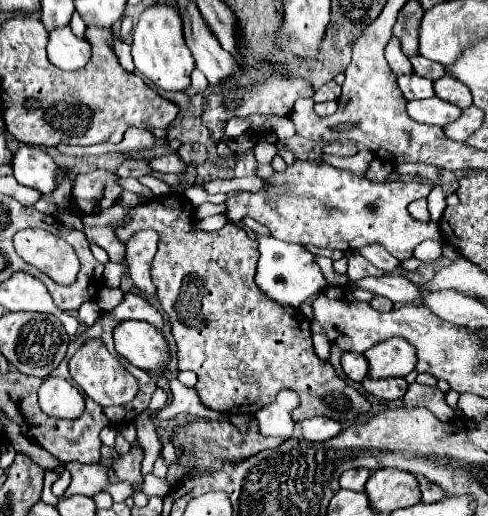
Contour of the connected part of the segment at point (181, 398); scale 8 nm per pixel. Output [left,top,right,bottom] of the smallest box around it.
[158,379,230,421]

